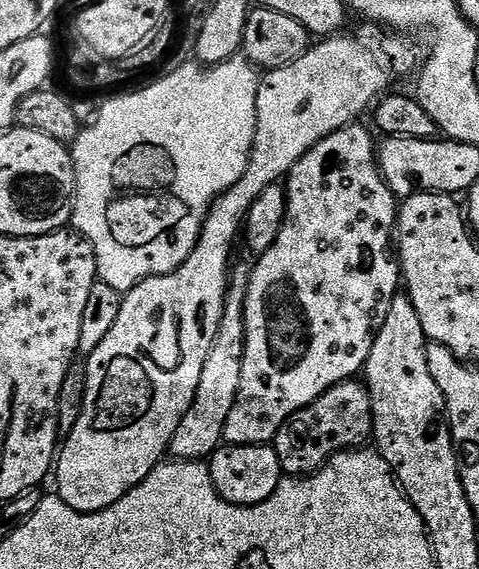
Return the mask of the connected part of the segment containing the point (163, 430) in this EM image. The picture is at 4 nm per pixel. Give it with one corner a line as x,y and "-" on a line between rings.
364,24
364,27
357,32
356,38
348,33
344,32
339,36
325,37
323,40
309,45
308,51
301,58
277,70
269,70
261,77
258,96
256,97
256,131
252,141
252,150
248,153
246,172
242,172
242,180
238,180
238,184
234,184
226,192
222,192
222,196
218,196
214,200
212,209
208,211
208,217
204,219
204,227
200,229
195,248
178,269
169,274
142,280
134,289
124,294
122,312
118,312
118,320
114,320
114,328
110,328
110,333
106,336
106,340
102,340
102,344
98,344
98,348
94,348
94,352
87,355
88,379
86,380
84,407
78,416
78,424
74,424
71,434
63,439
58,450
58,457
54,463
54,478
56,474
55,493
63,502
70,504
70,508
74,508
79,514
93,514
99,510
110,508
110,504
122,500
122,496
129,494
138,484
142,484
142,480
146,480
146,476
150,476
150,472
155,466
165,461
170,440
174,440
174,432
178,432
178,424
182,424
182,416
186,416
186,412
194,400
194,392
198,392
198,380
202,380
202,364
206,364
206,356
210,356
210,348
218,336
218,324
222,324
222,312
224,311
224,301
228,291
230,277
228,261
232,258
232,245
238,242
241,237
244,220
247,218
254,200
258,200
258,196
265,188
275,186
281,180
287,179
288,173
294,168
294,164
298,164
298,160
302,160
302,156
306,156
306,152
310,152
310,148
314,148
314,144
326,140
326,136
330,136
342,128
359,123
363,119
360,117
367,110
369,113
376,103
380,101
381,97
389,93
391,86
388,85
391,84
392,77
395,74
400,78
404,78
412,69
412,73
417,69
418,58
416,62
416,54
412,51
405,37
394,32
385,32
376,24

